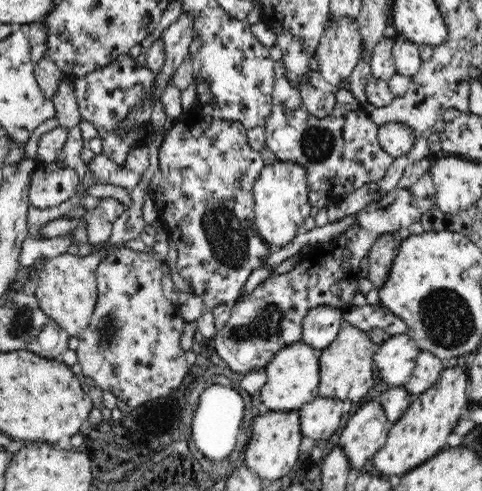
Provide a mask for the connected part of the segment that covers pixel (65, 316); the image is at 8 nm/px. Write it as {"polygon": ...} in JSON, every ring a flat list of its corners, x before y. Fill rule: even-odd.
{"polygon":[[66,252,45,259,42,268,36,272,35,293,40,308,71,337,88,328,91,321,98,298,95,272,101,259,102,253,78,256]]}

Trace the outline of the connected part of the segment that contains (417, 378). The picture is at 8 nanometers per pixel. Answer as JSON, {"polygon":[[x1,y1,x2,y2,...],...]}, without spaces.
{"polygon":[[421,351,416,357,414,370,404,386,414,397,424,394,438,382,444,369,444,362,441,358,435,354]]}

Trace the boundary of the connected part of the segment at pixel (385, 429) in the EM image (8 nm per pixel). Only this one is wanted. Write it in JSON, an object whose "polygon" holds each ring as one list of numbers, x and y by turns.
{"polygon":[[377,399,376,402,368,402,368,404,360,405,360,408,348,420,346,428,340,434,339,444,344,449,346,457,350,459,350,467,352,468,353,475,369,469,374,454,377,454,379,449,385,446,392,425,393,423,388,421,387,414]]}

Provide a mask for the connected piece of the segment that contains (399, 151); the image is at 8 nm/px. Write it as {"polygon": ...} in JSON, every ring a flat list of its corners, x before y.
{"polygon":[[387,122,377,127,380,146,394,158,406,156,414,146,414,131,403,122]]}

